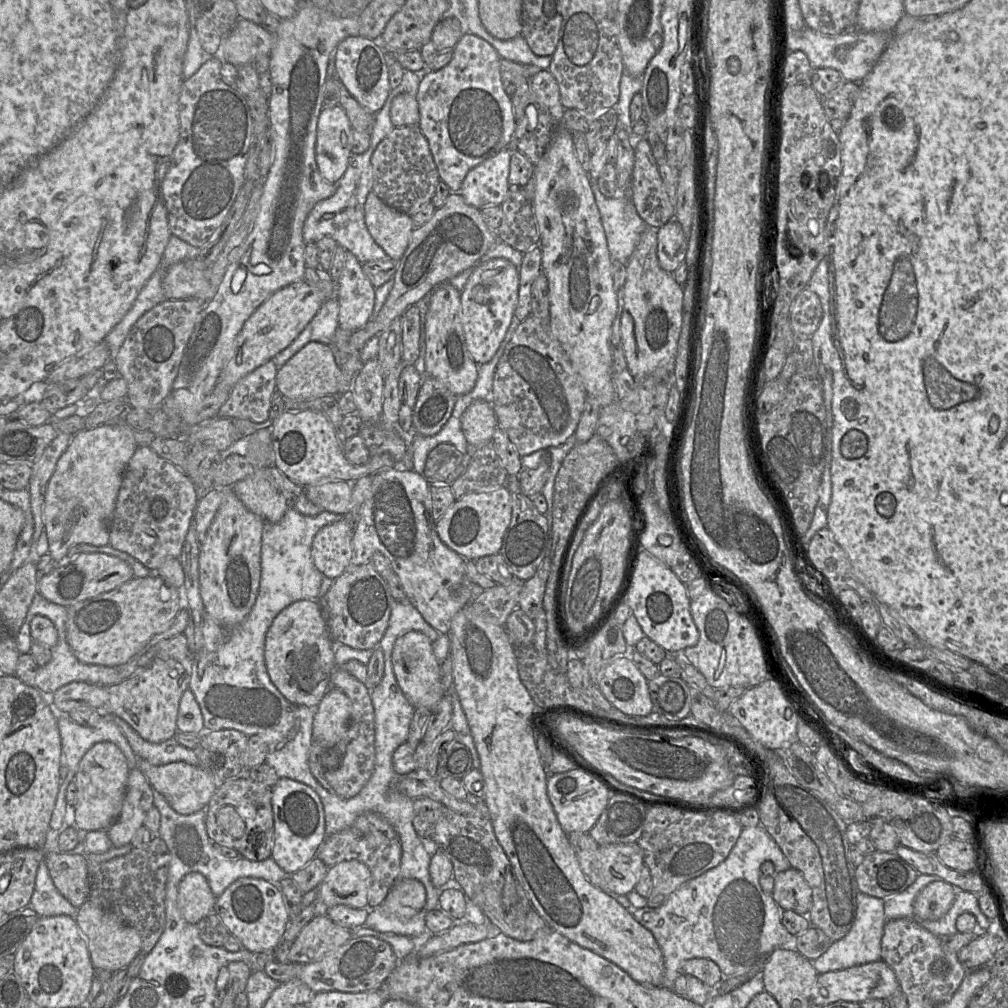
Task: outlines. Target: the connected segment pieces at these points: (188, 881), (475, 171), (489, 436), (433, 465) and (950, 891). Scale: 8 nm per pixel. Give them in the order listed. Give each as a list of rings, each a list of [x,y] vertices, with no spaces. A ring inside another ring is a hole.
[[[199,872],[186,874],[179,883],[177,905],[188,923],[197,924],[215,912],[216,899],[207,879]]]
[[[508,147],[472,168],[459,191],[464,200],[478,209],[501,205],[510,190],[510,159],[511,149]]]
[[[483,400],[472,402],[461,416],[461,427],[471,448],[492,441],[498,422],[491,403]]]
[[[441,443],[429,452],[423,476],[429,484],[452,485],[465,472],[470,458],[469,453],[461,453],[454,445]]]
[[[939,879],[927,884],[913,902],[916,916],[924,920],[938,920],[951,908],[956,888],[950,883]]]

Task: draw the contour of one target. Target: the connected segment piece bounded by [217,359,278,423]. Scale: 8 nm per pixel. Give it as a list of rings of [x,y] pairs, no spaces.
[[[271,359],[241,378],[217,417],[249,419],[256,423],[267,420],[272,394],[276,390],[277,372],[278,367]]]

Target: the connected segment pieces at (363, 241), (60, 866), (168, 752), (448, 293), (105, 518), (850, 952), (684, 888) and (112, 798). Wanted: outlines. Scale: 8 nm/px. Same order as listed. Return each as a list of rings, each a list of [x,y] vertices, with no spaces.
[[[405,70],[400,85],[395,89],[391,89],[383,107],[375,114],[375,122],[370,132],[371,141],[369,148],[364,153],[352,154],[350,156],[347,169],[337,182],[336,192],[331,197],[317,202],[305,219],[303,225],[303,239],[305,243],[316,242],[328,236],[334,239],[338,245],[354,254],[361,263],[379,259],[392,259],[375,242],[365,223],[364,205],[367,195],[372,191],[373,186],[371,156],[377,145],[394,128],[390,119],[390,107],[393,99],[402,93],[416,96],[422,77],[420,73]]]
[[[44,853],[50,877],[57,890],[79,908],[90,895],[88,862],[84,855]]]
[[[112,715],[112,719],[123,733],[137,758],[142,758],[154,766],[172,762],[185,762],[199,766],[199,759],[195,751],[180,745],[174,737],[158,744],[150,743],[142,739],[118,716]]]
[[[438,284],[439,287],[430,299],[425,320],[425,373],[442,382],[454,395],[461,396],[470,392],[478,378],[478,365],[472,359],[466,347],[466,340],[461,323],[460,294],[450,284]]]
[[[115,422],[85,429],[72,436],[66,451],[57,461],[46,489],[43,523],[49,554],[62,561],[74,545],[107,546],[109,521],[115,509],[126,467],[138,447],[130,426]]]
[[[858,890],[855,921],[843,938],[834,941],[826,952],[812,961],[817,973],[823,974],[825,972],[843,970],[881,960],[881,941],[885,923],[884,900]]]
[[[761,826],[744,827],[737,842],[727,858],[714,868],[700,876],[688,880],[674,891],[667,901],[658,908],[647,906],[648,900],[635,890],[626,897],[636,908],[634,919],[648,929],[657,941],[664,957],[664,976],[662,987],[673,989],[675,979],[681,974],[682,964],[691,958],[706,958],[714,961],[725,977],[747,972],[757,962],[764,962],[768,956],[781,946],[791,945],[792,938],[781,922],[781,912],[771,894],[766,894],[760,886],[762,875],[760,867],[763,862],[771,861],[775,873],[791,867],[790,862],[774,839]]]
[[[98,742],[84,754],[73,780],[77,787],[77,799],[73,806],[75,822],[80,829],[87,832],[108,830],[116,821],[125,797],[129,771],[124,754],[112,742]]]

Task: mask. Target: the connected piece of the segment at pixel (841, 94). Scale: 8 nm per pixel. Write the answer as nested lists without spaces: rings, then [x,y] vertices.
[[[844,80],[837,88],[821,96],[824,113],[839,134],[847,122],[859,94],[859,83]]]

